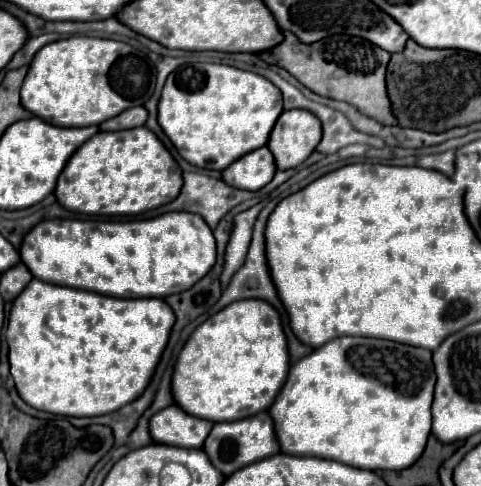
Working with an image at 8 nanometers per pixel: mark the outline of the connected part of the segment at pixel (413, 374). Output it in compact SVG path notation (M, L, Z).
M341 336L291 366L289 378L269 412L285 454L321 456L365 470L405 470L425 452L431 434L433 388L431 350L379 338Z

